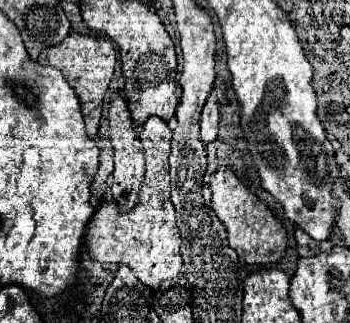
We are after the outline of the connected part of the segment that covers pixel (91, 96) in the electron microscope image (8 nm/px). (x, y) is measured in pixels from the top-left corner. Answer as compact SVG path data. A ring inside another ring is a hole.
M71 33L67 37L67 41L55 45L55 47L43 49L43 53L39 53L39 63L57 67L63 73L63 77L67 79L67 83L75 89L75 93L81 101L81 111L83 111L87 133L91 139L97 139L97 131L101 125L101 105L103 105L105 91L113 77L115 61L117 61L117 55L115 55L115 47L111 41L95 39L95 37L81 35L81 33Z

